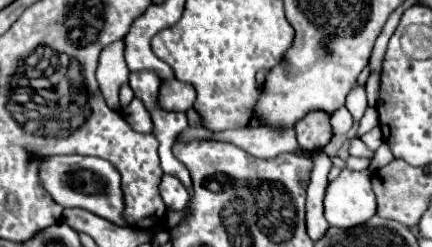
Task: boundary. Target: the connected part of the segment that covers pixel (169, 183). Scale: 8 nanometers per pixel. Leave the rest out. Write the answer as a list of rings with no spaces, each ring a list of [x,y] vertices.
[[[164,175],[162,177],[160,195],[162,195],[162,199],[166,199],[166,207],[174,209],[174,211],[182,211],[190,201],[190,195],[188,195],[186,187],[180,181],[176,181],[174,175]]]

